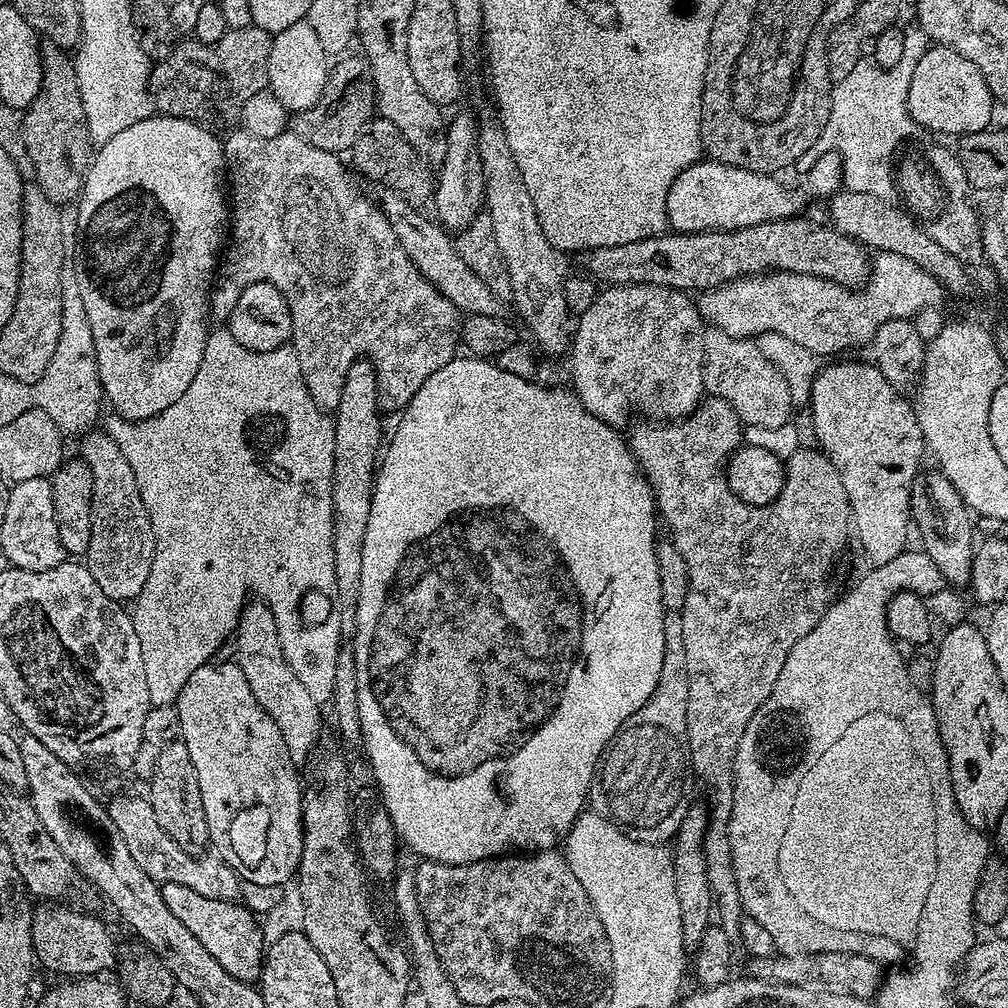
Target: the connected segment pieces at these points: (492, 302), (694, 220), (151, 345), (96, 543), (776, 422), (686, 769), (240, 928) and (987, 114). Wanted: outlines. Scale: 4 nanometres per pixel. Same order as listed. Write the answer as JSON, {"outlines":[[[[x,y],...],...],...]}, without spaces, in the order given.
{"outlines":[[[[388,194],[385,197],[385,200],[382,200],[383,210],[402,250],[406,250],[413,266],[461,313],[470,316],[501,315],[501,297],[493,294],[490,286],[486,286],[486,282],[482,282],[482,278],[478,278],[478,274],[474,274],[474,270],[470,270],[470,266],[462,262],[462,258],[456,253],[453,237],[435,219],[427,220],[421,209],[410,207],[405,200],[397,196]]],[[[836,152],[819,153],[814,166],[803,173],[800,188],[787,188],[776,179],[772,174],[731,168],[716,160],[701,158],[674,178],[666,194],[667,227],[673,232],[733,232],[739,228],[753,228],[762,222],[799,217],[808,200],[815,196],[832,198],[841,191],[842,160]]],[[[153,114],[142,122],[134,122],[134,126],[126,126],[122,134],[114,134],[110,142],[99,145],[97,152],[100,153],[91,157],[84,187],[80,190],[80,209],[74,213],[74,219],[78,252],[82,258],[74,261],[74,278],[78,282],[78,294],[82,294],[82,306],[86,308],[86,322],[90,322],[90,334],[94,334],[94,350],[104,395],[107,403],[112,403],[111,411],[126,420],[145,420],[178,402],[178,398],[186,394],[186,386],[194,382],[198,366],[202,366],[202,354],[206,350],[210,331],[210,281],[218,267],[226,225],[230,220],[230,208],[226,203],[224,146],[221,137],[216,137],[212,132],[215,131],[211,127],[195,124],[193,120],[163,114]]],[[[89,430],[79,441],[79,459],[84,461],[92,475],[92,513],[90,514],[90,546],[86,563],[94,574],[95,591],[108,596],[113,602],[135,601],[140,595],[154,558],[154,530],[148,517],[142,494],[130,462],[118,450],[107,431]]],[[[709,327],[704,334],[704,391],[708,396],[726,401],[748,426],[778,427],[793,419],[790,386],[786,386],[786,378],[782,378],[778,369],[764,357],[762,350],[758,350],[751,339],[731,336],[714,327]]],[[[679,615],[664,617],[664,657],[662,674],[654,694],[634,715],[617,730],[598,764],[598,788],[604,791],[604,805],[598,808],[601,816],[607,816],[613,824],[623,826],[630,838],[647,844],[664,844],[676,835],[682,818],[687,814],[690,801],[684,797],[690,780],[690,757],[686,734],[686,698],[688,697],[688,671],[686,670],[686,646],[682,642],[682,622]]],[[[176,882],[161,884],[160,893],[170,909],[170,914],[182,922],[186,930],[201,942],[228,974],[248,983],[259,979],[266,943],[259,921],[257,918],[255,920],[246,907],[237,901],[205,898],[196,894],[190,886],[179,885]]],[[[929,47],[926,54],[914,66],[914,78],[910,78],[908,91],[908,115],[913,125],[941,132],[944,136],[959,138],[968,132],[983,132],[993,123],[992,104],[994,97],[986,78],[962,54],[949,48]]]]}

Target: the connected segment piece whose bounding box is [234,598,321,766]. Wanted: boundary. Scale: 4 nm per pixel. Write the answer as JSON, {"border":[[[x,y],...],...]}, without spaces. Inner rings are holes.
{"border":[[[256,598],[245,603],[244,609],[240,611],[240,621],[236,624],[235,640],[234,662],[240,667],[242,674],[246,674],[246,682],[250,682],[254,698],[258,698],[258,706],[262,706],[262,710],[266,710],[266,714],[274,718],[274,726],[278,726],[282,742],[286,742],[286,750],[290,750],[290,758],[297,766],[303,765],[303,760],[311,754],[312,747],[320,740],[321,705],[310,698],[306,686],[298,682],[294,670],[286,662],[274,614],[263,600]]]}

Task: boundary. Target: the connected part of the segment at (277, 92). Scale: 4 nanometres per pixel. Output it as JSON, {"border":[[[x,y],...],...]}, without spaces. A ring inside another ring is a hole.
{"border":[[[307,19],[294,22],[294,26],[286,26],[286,30],[273,35],[267,87],[290,114],[310,110],[310,106],[322,98],[329,71],[329,53],[324,51],[322,42],[318,42],[318,34],[314,34],[314,26],[310,26]]]}

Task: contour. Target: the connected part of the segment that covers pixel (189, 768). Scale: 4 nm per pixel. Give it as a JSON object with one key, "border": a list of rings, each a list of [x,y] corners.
{"border":[[[183,739],[171,740],[162,754],[158,754],[158,762],[154,762],[154,770],[147,784],[146,799],[154,810],[154,818],[158,818],[158,826],[174,837],[182,850],[191,856],[201,855],[210,841],[210,821],[202,806],[198,774],[194,770],[194,762],[190,762],[190,750],[186,750]]]}

